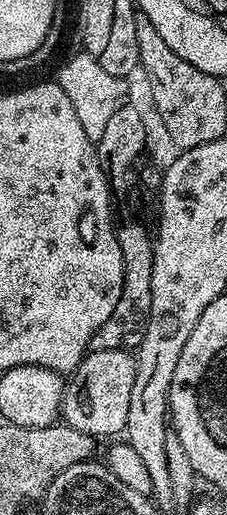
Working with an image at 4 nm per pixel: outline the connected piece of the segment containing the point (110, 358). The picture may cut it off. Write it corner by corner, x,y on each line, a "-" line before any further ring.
122,349
94,350
85,354
64,388
60,405
63,425
78,428
78,432
86,432
97,440
124,434
126,416
130,416
130,392
134,392
136,379
136,359
128,353
127,349

